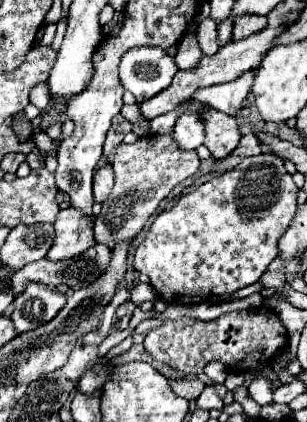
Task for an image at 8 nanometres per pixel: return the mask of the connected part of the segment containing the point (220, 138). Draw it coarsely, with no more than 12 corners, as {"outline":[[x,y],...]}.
{"outline":[[191,99],[181,113],[195,111],[205,127],[205,147],[215,159],[239,145],[235,117]]}

